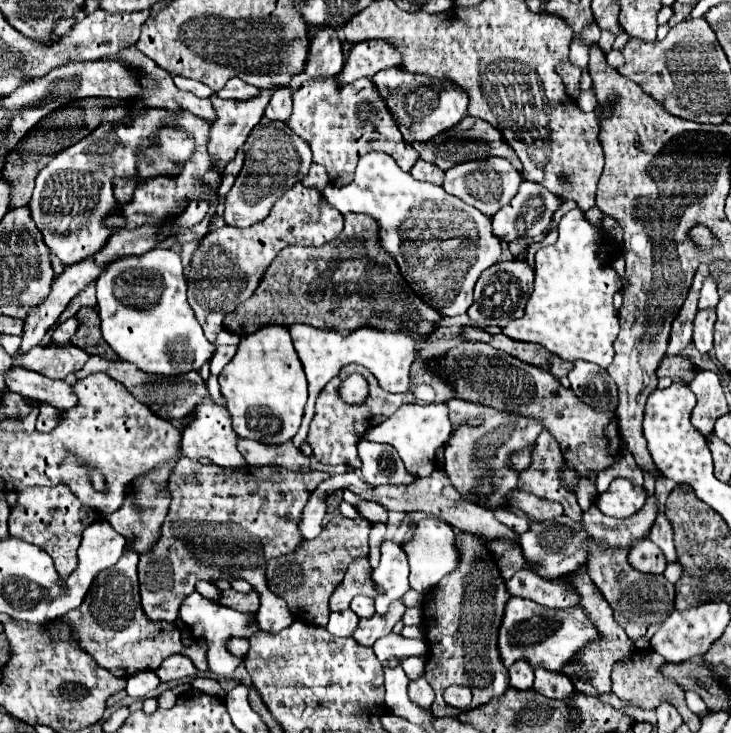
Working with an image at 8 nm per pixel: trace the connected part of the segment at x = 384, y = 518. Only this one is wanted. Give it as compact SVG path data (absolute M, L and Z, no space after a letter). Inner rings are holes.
M362 502L358 506L358 512L370 522L388 522L388 510L382 508L382 504L378 502Z

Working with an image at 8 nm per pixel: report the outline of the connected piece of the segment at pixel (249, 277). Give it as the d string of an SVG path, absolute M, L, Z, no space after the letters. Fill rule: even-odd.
M298 182L274 204L264 222L248 228L222 226L210 230L194 252L188 274L188 302L198 322L202 324L206 338L214 340L222 330L224 314L232 312L238 304L250 298L264 270L284 246L322 246L326 242L332 242L342 232L342 226L342 214L334 210L320 192Z

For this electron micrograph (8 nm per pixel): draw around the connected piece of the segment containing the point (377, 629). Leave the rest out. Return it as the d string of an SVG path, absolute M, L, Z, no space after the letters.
M394 600L388 608L388 612L384 616L378 616L374 614L372 618L366 618L366 620L360 620L356 632L352 634L352 638L362 644L362 646L374 646L374 642L386 634L392 632L394 624L400 620L400 614L406 610L404 602L402 600Z

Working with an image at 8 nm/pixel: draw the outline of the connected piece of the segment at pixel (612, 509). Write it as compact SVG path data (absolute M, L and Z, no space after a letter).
M616 478L612 486L602 494L600 502L596 502L596 506L606 516L628 518L644 506L644 500L646 500L644 488L632 486L632 482L626 478Z

